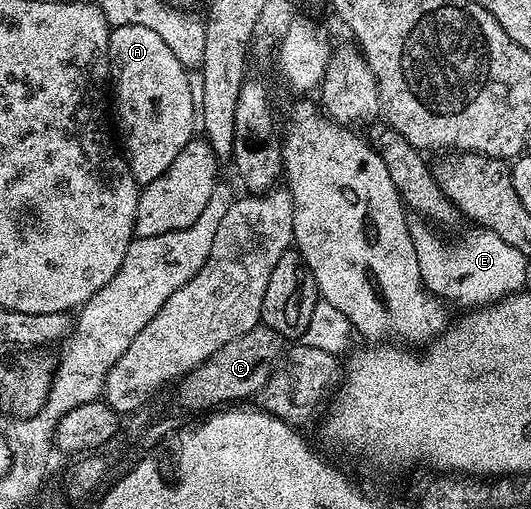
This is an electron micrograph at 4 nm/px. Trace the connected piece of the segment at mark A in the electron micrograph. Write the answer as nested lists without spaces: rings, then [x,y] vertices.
[[[145,25],[111,27],[109,57],[113,91],[119,94],[125,158],[135,182],[146,185],[166,175],[169,165],[193,138],[191,130],[197,127],[197,105],[191,96],[193,83],[187,80],[188,68],[173,57],[173,49]]]

